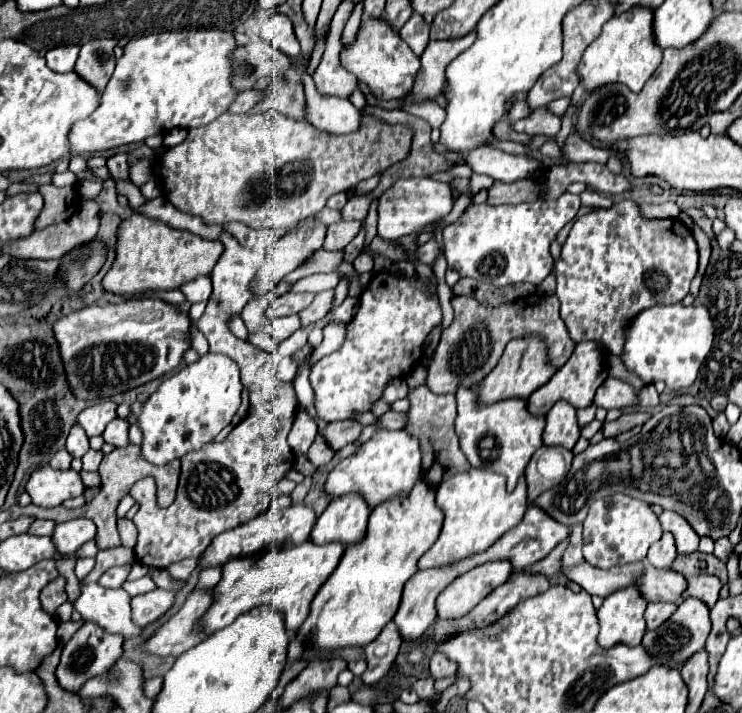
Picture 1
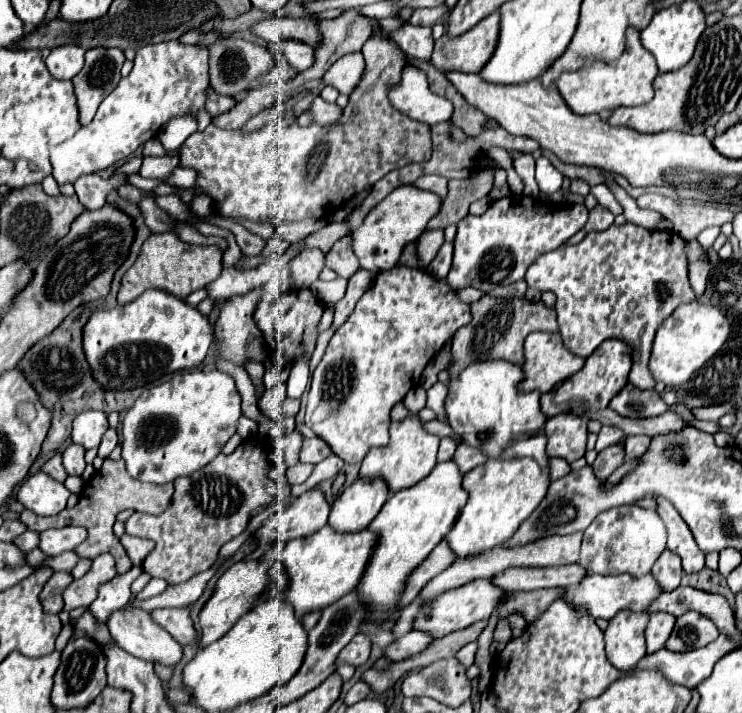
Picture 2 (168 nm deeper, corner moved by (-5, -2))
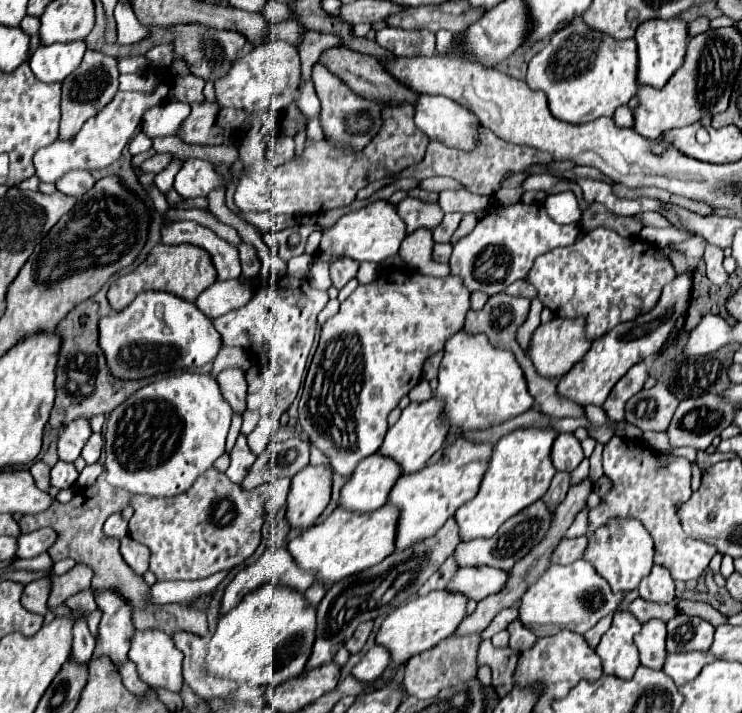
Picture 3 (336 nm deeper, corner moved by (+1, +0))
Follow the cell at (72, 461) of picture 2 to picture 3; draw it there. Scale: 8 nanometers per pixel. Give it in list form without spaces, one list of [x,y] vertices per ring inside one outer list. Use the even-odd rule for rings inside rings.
[[[58,460],[56,466],[52,468],[52,486],[64,490],[64,488],[70,488],[78,478],[78,470],[74,468],[72,462],[64,462],[64,460]]]

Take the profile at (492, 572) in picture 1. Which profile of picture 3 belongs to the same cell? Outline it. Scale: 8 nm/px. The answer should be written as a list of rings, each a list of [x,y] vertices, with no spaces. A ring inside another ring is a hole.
[[[432,590],[426,596],[418,596],[402,606],[398,606],[394,612],[390,612],[386,616],[386,620],[382,622],[382,628],[376,636],[376,642],[390,650],[392,662],[404,664],[408,658],[412,658],[424,650],[430,650],[434,644],[438,644],[440,640],[454,634],[454,630],[466,616],[468,602],[470,602],[470,598],[466,594],[452,592],[452,590]]]

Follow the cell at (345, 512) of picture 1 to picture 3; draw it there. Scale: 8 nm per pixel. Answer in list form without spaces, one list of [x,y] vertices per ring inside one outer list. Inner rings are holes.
[[[376,454],[364,458],[340,490],[340,508],[346,512],[374,512],[386,504],[388,492],[400,478],[398,464]]]

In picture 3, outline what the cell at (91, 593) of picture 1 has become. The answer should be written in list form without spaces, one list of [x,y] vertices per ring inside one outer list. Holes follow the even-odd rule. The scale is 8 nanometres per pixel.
[[[158,628],[150,630],[134,630],[130,636],[130,652],[128,658],[138,666],[140,678],[152,688],[168,688],[180,692],[182,688],[182,652],[176,650],[172,638]]]

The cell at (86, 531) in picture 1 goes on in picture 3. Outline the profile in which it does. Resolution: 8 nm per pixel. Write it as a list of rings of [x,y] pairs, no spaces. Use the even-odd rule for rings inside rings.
[[[40,528],[30,534],[20,534],[16,558],[34,558],[42,552],[48,552],[48,548],[56,542],[56,538],[58,538],[58,534],[50,528]]]

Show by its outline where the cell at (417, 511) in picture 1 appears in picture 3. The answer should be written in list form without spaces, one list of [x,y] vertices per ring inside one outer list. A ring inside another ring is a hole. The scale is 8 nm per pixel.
[[[458,440],[444,448],[440,462],[426,466],[418,474],[400,476],[388,494],[388,504],[398,510],[398,528],[396,528],[396,550],[402,552],[428,536],[434,536],[454,512],[476,496],[482,474],[490,460],[492,444],[474,444],[468,440]]]

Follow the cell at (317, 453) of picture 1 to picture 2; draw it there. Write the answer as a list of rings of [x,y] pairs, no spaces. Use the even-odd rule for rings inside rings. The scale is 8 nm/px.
[[[296,464],[296,466],[290,466],[288,472],[286,472],[288,484],[290,486],[296,486],[296,484],[306,482],[306,478],[312,474],[312,470],[314,470],[312,464]]]

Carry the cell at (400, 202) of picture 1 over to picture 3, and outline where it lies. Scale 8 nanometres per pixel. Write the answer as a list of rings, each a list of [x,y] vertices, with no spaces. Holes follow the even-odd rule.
[[[376,200],[360,210],[354,210],[342,216],[330,230],[322,234],[322,242],[318,248],[318,260],[332,262],[330,256],[344,254],[352,260],[368,260],[374,264],[382,264],[384,260],[396,256],[402,240],[406,238],[406,222],[400,218],[396,204],[388,200]]]

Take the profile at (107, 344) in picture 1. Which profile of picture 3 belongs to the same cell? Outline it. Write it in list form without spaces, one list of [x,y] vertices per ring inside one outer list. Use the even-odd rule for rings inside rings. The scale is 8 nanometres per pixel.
[[[140,292],[136,300],[120,312],[102,316],[98,322],[98,344],[106,356],[110,374],[122,380],[156,376],[184,368],[200,368],[212,362],[222,348],[222,338],[196,304],[168,292]]]

